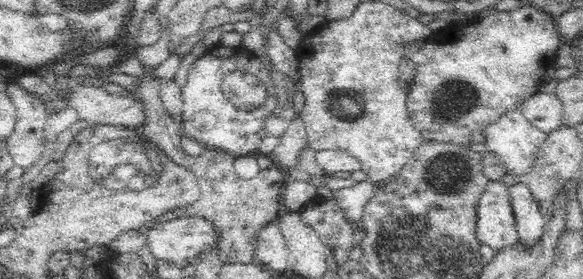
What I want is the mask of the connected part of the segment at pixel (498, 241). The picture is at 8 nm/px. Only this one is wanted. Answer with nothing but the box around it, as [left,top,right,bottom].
[475,182,518,251]

